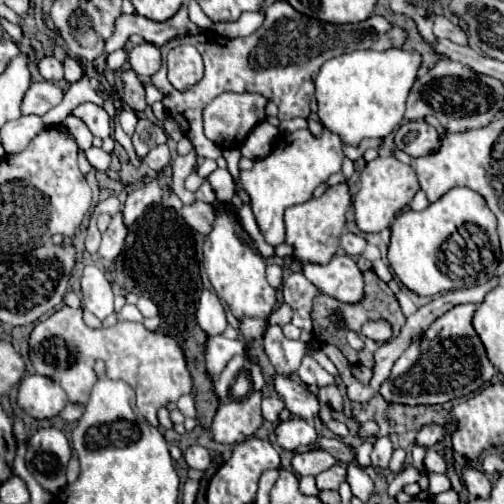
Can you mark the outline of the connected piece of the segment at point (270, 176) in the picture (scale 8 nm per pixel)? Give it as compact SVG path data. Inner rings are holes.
M302 129L294 133L282 133L268 157L254 161L252 169L240 171L240 185L250 197L250 207L266 243L284 243L284 209L312 199L312 193L320 183L328 181L332 173L340 173L342 159L342 143L334 133L324 129L322 137L316 139L308 129Z

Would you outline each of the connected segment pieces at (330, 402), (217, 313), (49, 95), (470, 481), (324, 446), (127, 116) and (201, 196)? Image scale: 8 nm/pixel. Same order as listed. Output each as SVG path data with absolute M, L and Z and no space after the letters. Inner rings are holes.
M328 385L328 387L320 389L318 399L320 399L320 403L328 405L332 411L342 411L344 409L344 397L342 397L340 389L334 387L334 385Z
M204 289L200 295L200 307L196 311L196 319L198 319L198 325L208 335L220 335L228 327L226 313L224 313L220 299L208 289Z
M48 81L32 83L22 99L22 115L44 115L62 101L62 91Z
M466 463L466 467L462 469L462 481L464 481L466 489L468 489L474 497L488 499L490 493L492 493L492 483L490 483L490 479L488 479L482 471L474 469L474 467L468 465L468 463Z
M320 437L316 439L316 443L308 445L308 447L300 447L296 449L296 453L304 453L308 449L322 449L322 451L328 451L332 457L336 457L338 461L342 463L350 463L352 461L352 451L350 447L342 441L342 439L328 439L328 437Z
M122 109L120 123L122 123L122 129L124 129L128 135L132 135L132 133L134 133L134 127L136 127L136 123L138 123L138 117L136 117L136 113L134 113L132 109Z
M207 178L204 179L201 187L197 191L197 199L212 204L216 200L216 194L213 191Z

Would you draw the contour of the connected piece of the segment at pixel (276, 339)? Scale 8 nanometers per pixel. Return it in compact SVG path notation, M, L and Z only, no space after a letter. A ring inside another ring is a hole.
M270 325L264 335L264 351L274 365L276 373L290 377L294 371L298 371L300 361L304 355L310 355L312 349L304 341L292 341L286 339L282 329L278 325Z

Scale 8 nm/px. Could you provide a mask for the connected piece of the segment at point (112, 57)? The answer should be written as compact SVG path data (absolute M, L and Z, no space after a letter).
M118 49L118 51L112 51L108 57L106 57L106 61L108 61L108 67L112 69L112 71L116 71L116 69L120 69L122 65L124 65L124 61L128 59L128 53L126 53L126 49Z

